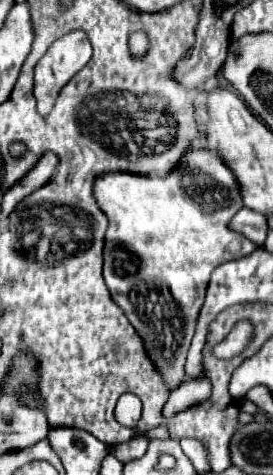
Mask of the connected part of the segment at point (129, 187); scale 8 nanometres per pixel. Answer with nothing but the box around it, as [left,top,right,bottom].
[93,148,255,390]

